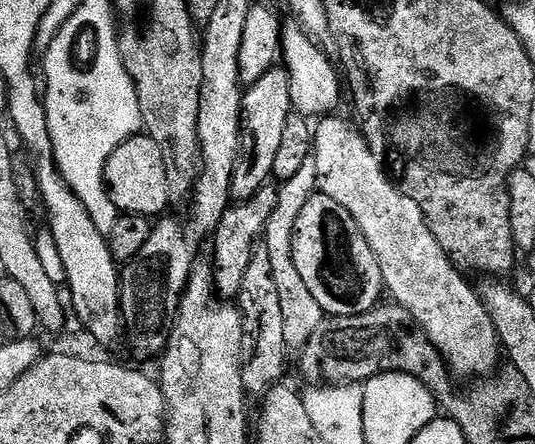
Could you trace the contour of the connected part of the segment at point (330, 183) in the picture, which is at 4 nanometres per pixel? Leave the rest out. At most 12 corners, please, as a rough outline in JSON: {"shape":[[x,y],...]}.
{"shape":[[313,130],[318,191],[351,212],[386,291],[450,371],[503,350],[419,204],[364,133]]}

